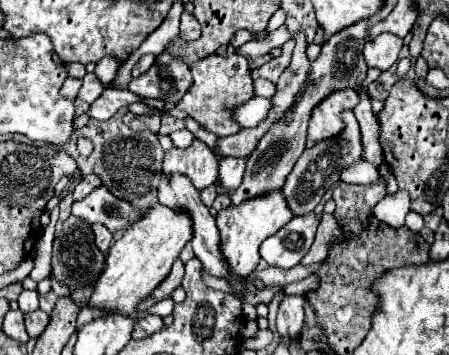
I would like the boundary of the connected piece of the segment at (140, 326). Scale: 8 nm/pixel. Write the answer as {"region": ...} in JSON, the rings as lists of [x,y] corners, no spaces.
{"region":[[[144,316],[136,322],[136,332],[132,332],[132,338],[144,338],[144,336],[150,336],[154,334],[156,330],[160,330],[164,324],[162,324],[162,318],[160,316]]]}

